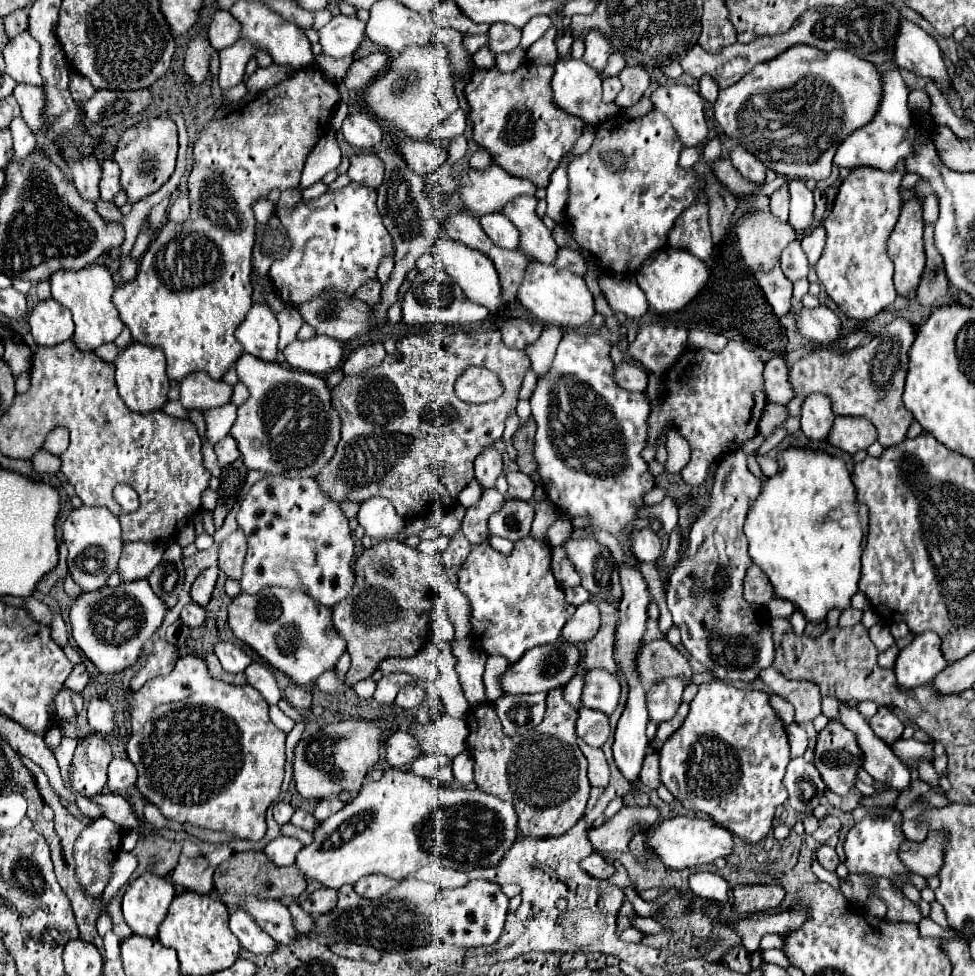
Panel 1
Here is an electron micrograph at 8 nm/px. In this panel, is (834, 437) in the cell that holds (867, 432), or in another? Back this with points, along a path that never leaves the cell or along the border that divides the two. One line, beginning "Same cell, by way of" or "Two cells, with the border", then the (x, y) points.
Same cell, by way of (844, 437)

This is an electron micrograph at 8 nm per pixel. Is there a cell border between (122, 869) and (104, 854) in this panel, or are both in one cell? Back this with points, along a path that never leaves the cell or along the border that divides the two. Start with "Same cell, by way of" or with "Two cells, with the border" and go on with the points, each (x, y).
Two cells, with the border (101, 897), (102, 892), (104, 892), (112, 877), (114, 862), (118, 854), (123, 850)

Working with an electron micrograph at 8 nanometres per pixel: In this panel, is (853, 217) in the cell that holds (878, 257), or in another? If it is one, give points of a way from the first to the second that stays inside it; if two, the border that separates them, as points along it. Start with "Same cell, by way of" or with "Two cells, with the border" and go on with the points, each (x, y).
Same cell, by way of (853, 242)

